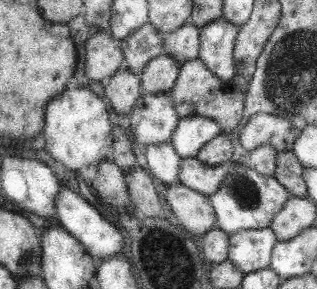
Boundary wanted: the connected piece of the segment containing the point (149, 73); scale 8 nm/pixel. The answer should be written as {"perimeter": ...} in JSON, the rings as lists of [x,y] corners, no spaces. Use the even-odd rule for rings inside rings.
{"perimeter":[[[162,53],[152,58],[138,75],[142,92],[149,94],[169,93],[178,79],[179,65],[174,58]]]}

